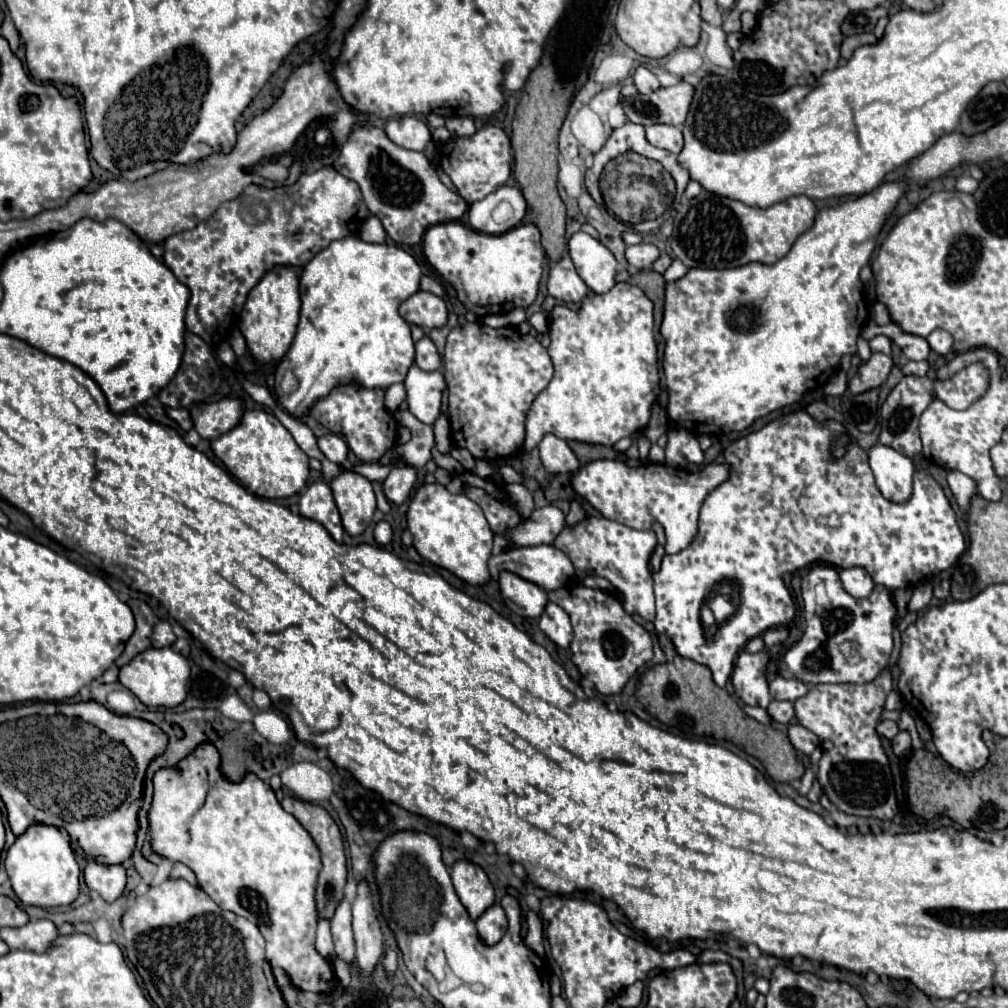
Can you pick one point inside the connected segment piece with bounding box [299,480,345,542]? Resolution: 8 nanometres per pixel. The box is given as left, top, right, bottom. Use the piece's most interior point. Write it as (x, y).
(316, 503)

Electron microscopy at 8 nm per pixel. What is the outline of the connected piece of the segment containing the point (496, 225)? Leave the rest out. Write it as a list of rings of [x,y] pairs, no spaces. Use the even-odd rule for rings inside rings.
[[[505,184],[469,206],[469,224],[483,234],[503,234],[523,220],[525,210],[527,202],[521,188]],[[505,212],[511,214],[505,218],[497,218],[497,214],[503,216]]]

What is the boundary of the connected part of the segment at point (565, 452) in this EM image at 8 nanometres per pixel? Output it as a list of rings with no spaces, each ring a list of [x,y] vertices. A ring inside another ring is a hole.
[[[545,434],[539,442],[539,454],[545,470],[549,474],[567,474],[579,468],[577,456],[571,452],[565,440],[557,438],[555,434]]]

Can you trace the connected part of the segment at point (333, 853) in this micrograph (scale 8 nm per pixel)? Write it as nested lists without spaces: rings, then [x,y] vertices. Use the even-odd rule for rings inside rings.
[[[283,798],[281,806],[285,812],[289,812],[291,816],[295,816],[299,820],[299,824],[311,834],[311,838],[315,840],[319,852],[321,852],[321,872],[317,878],[317,888],[315,888],[315,904],[317,904],[317,920],[331,920],[337,906],[343,900],[343,888],[345,888],[345,880],[347,880],[347,860],[345,860],[345,850],[343,850],[343,838],[339,832],[339,826],[335,824],[335,820],[321,808],[315,804],[305,804],[303,800],[297,798]]]

